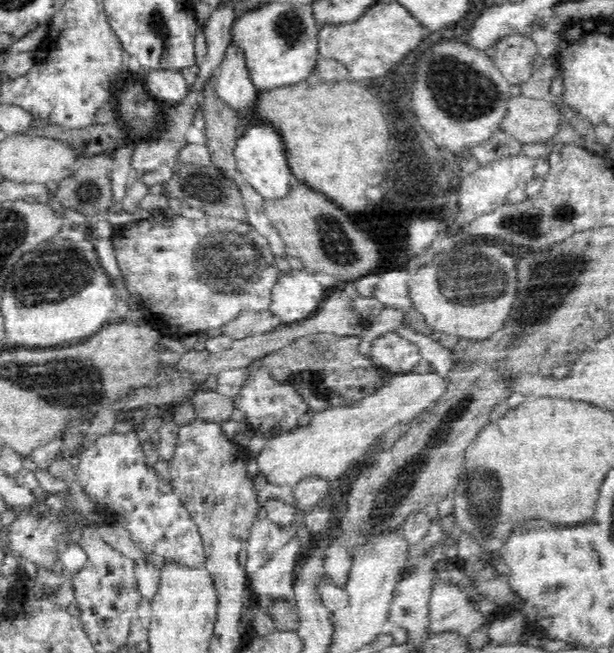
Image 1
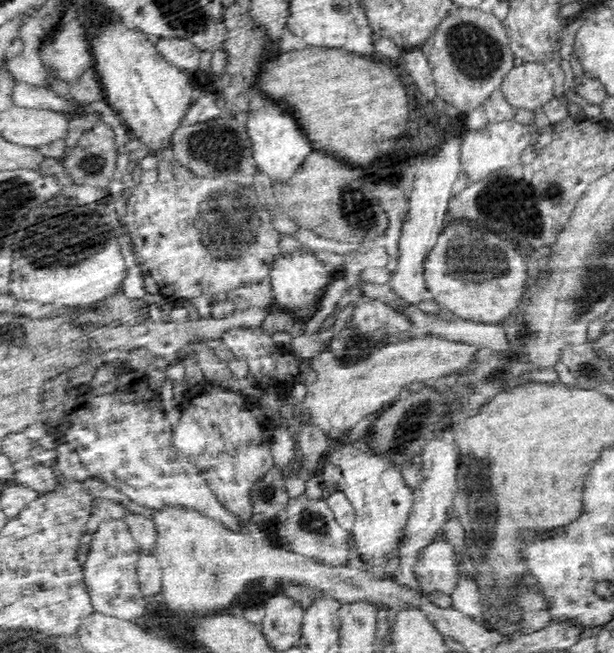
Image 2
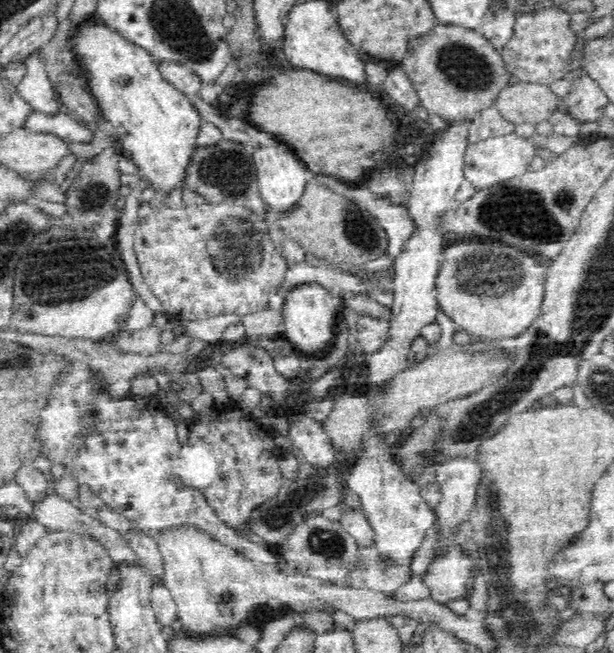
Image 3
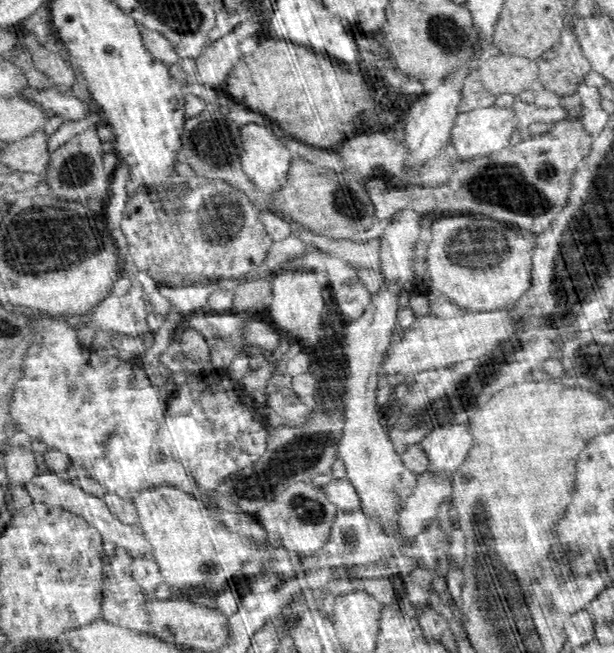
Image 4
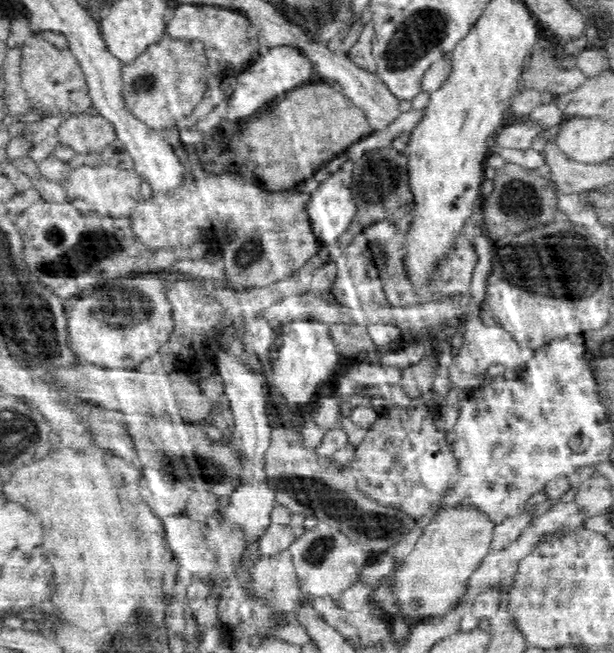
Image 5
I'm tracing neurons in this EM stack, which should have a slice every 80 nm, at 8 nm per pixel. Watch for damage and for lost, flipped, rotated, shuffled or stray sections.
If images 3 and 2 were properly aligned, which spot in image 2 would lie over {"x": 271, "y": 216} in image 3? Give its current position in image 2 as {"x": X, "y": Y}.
{"x": 266, "y": 193}

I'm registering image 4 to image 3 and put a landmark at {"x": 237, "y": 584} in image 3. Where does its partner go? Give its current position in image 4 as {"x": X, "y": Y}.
{"x": 221, "y": 555}

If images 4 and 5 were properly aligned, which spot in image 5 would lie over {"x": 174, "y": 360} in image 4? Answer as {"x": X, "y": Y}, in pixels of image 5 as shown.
{"x": 435, "y": 395}

